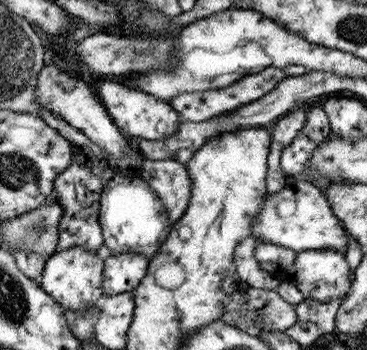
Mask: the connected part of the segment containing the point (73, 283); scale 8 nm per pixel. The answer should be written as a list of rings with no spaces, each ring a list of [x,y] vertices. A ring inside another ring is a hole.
[[[70,247],[64,251],[55,251],[44,260],[42,273],[38,277],[39,286],[59,303],[64,310],[90,311],[96,301],[102,297],[101,277],[104,264],[103,253],[86,251],[82,247]]]

